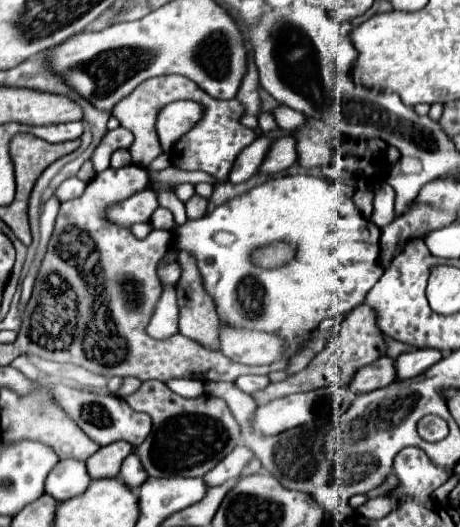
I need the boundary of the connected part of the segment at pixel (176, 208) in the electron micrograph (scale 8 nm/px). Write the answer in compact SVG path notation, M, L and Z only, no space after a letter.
M173 191L158 192L159 205L165 207L173 213L175 223L183 225L188 220L185 215L185 205L182 203Z

